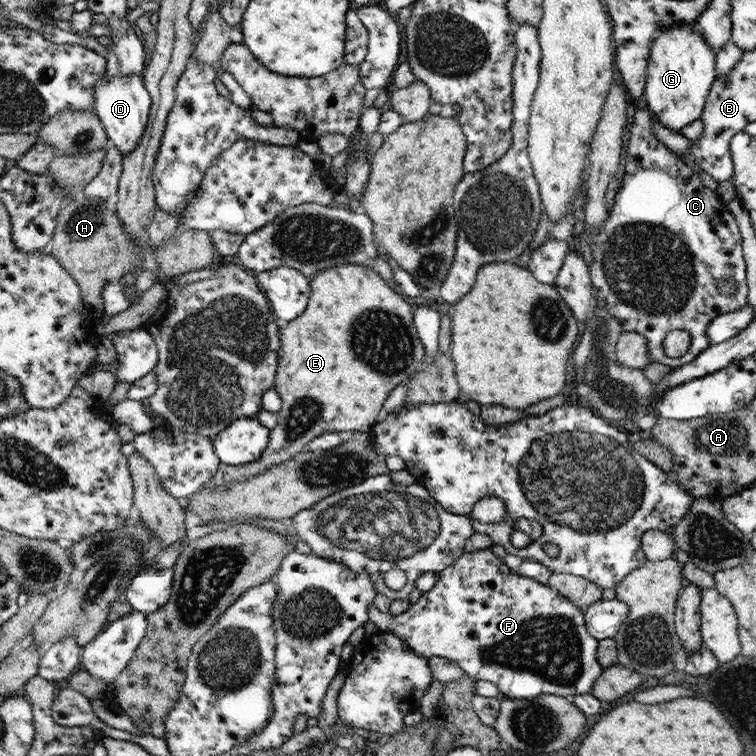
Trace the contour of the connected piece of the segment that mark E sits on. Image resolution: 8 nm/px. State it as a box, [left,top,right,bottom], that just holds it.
[208,264,424,486]

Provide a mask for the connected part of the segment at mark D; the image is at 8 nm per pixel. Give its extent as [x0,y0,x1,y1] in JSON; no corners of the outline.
[95,75,151,155]

